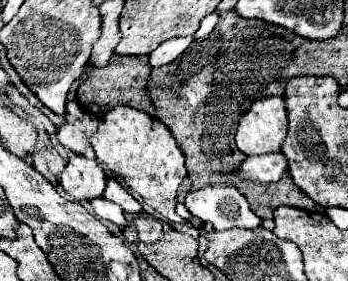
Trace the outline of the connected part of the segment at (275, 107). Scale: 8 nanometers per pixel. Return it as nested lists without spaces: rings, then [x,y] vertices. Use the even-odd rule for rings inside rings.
[[[263,97],[241,117],[235,143],[245,155],[279,153],[287,135],[287,107],[283,97]]]

